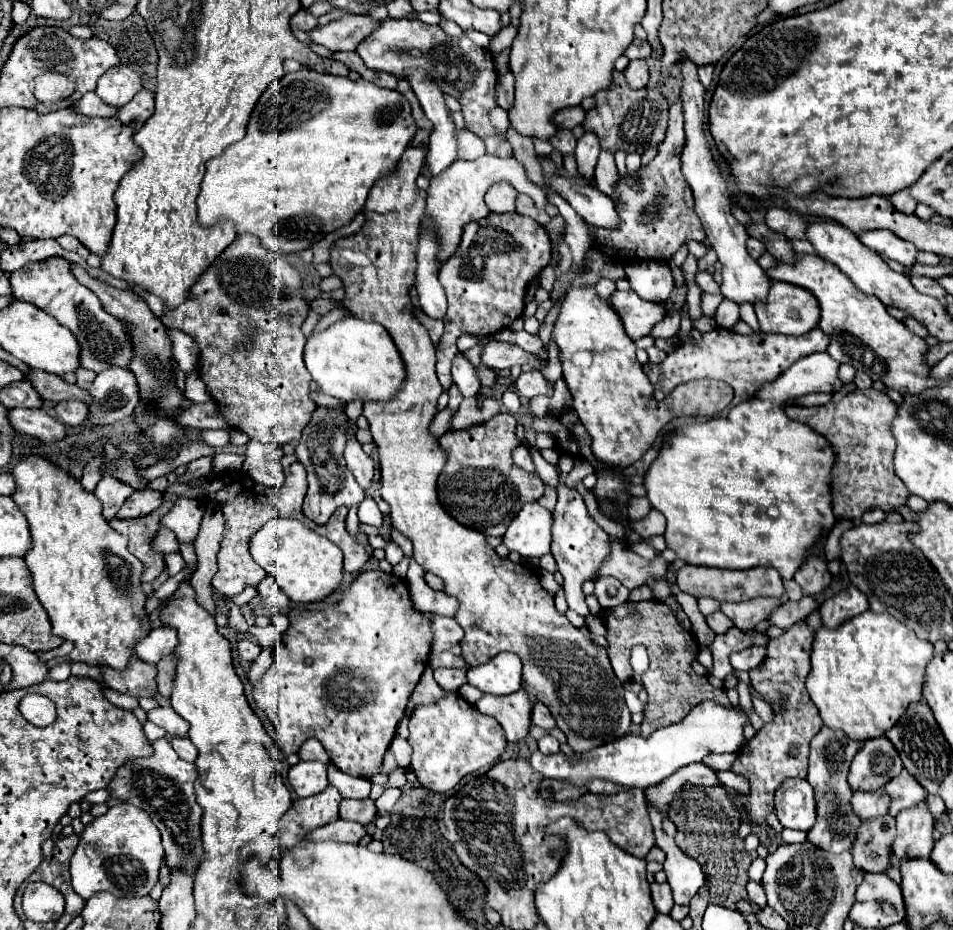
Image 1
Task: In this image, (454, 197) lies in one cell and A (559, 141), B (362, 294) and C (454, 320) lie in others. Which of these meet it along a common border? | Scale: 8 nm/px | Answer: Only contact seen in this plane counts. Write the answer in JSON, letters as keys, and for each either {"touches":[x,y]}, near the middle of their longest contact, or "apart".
{"A":"apart","B":{"touches":[425,203]},"C":{"touches":[461,235]}}

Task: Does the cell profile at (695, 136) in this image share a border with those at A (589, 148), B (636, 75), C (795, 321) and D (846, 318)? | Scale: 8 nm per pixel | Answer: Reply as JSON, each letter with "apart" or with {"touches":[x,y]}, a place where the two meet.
{"A":"apart","B":"apart","C":{"touches":[766,297]},"D":{"touches":[768,275]}}

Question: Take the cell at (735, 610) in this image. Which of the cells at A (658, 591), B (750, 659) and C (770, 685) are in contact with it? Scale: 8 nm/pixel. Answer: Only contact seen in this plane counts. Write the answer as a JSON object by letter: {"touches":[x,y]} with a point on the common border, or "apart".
{"A":"apart","B":"apart","C":"apart"}

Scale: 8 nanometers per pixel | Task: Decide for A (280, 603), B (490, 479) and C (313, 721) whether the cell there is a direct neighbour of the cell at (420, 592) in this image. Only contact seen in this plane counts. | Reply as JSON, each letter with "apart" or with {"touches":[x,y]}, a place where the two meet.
{"A":"apart","B":"apart","C":{"touches":[412,599]}}

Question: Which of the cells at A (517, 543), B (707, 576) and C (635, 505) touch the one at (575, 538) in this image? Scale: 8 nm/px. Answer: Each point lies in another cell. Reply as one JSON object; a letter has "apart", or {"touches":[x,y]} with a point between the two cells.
{"A":{"touches":[551,530]},"B":"apart","C":"apart"}

